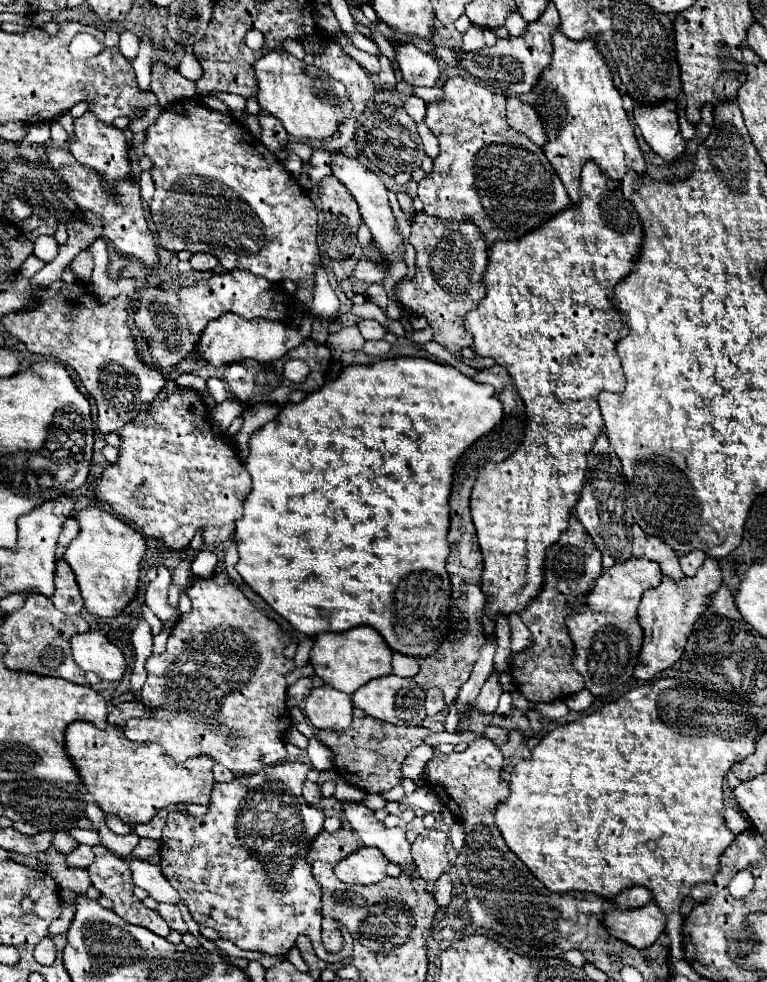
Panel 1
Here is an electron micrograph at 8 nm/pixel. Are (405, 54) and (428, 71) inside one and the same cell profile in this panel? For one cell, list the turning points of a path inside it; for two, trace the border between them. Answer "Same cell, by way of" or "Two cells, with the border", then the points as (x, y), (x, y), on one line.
Same cell, by way of (417, 62)

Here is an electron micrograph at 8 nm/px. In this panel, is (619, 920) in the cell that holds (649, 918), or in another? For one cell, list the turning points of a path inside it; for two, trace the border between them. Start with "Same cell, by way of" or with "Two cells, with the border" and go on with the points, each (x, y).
Same cell, by way of (634, 925)

